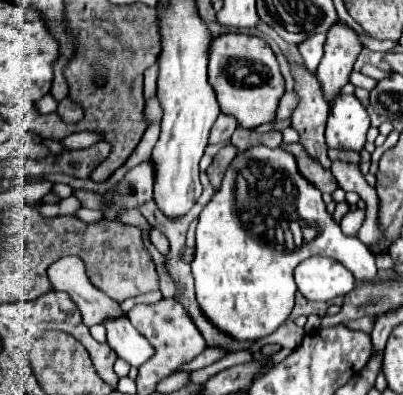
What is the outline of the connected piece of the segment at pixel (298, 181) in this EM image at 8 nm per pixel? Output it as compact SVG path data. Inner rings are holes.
M263 144L239 152L227 168L221 186L199 214L195 230L195 260L191 262L197 300L205 316L223 332L237 340L259 340L273 334L291 314L295 300L293 268L309 256L329 256L341 262L359 280L375 280L377 266L371 250L353 236L345 236L339 222L327 210L319 188L299 174L295 156L287 150L267 148ZM299 222L301 228L291 228Z

